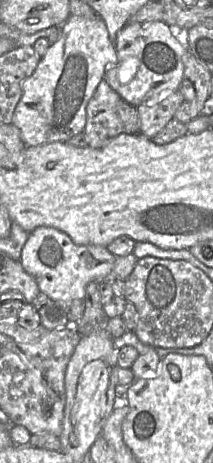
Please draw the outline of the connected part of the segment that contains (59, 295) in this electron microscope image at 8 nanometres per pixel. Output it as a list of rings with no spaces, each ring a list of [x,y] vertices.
[[[39,226],[29,233],[21,252],[24,270],[37,282],[40,292],[63,307],[74,300],[83,300],[90,282],[100,283],[112,277],[116,256],[99,245],[77,245],[63,231],[51,226]]]

